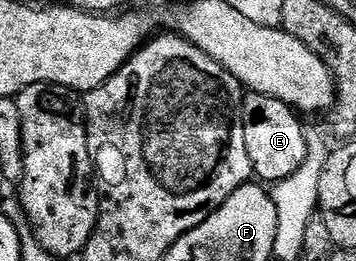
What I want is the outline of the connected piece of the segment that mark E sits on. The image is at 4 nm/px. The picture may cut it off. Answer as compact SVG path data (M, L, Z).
M255 94L245 95L242 111L246 154L250 154L253 177L260 182L275 182L290 178L302 166L307 156L305 125L300 124L301 117L282 101Z

